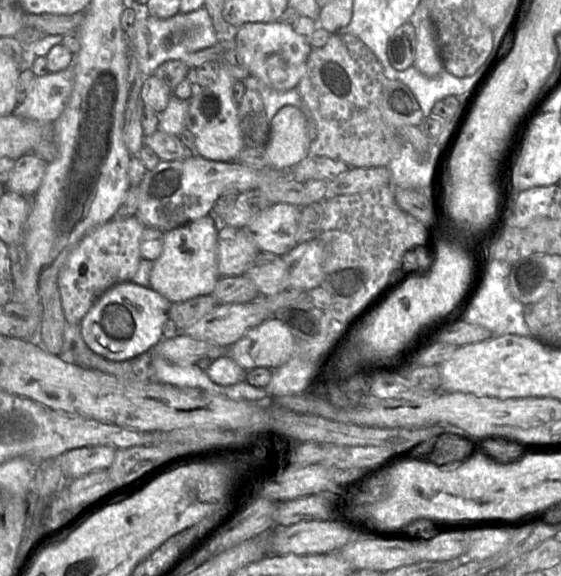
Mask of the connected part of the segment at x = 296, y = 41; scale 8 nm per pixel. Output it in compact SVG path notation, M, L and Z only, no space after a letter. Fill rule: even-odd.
M283 22L245 23L235 28L235 52L239 64L251 76L277 91L296 88L306 72L312 47L305 37L297 34L291 25Z

